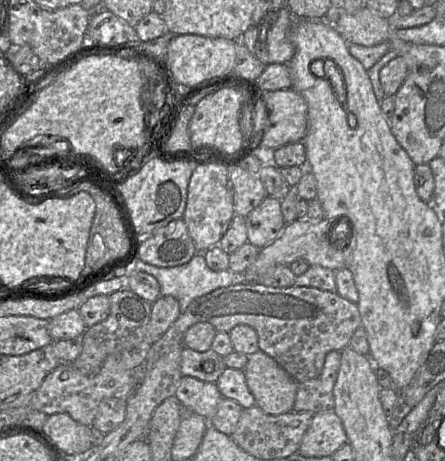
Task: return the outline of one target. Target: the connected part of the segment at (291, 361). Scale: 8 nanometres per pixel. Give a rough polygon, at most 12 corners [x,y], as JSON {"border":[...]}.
{"border":[[241,283],[193,300],[145,358],[145,376],[192,325],[251,326],[295,381],[361,325],[315,287]]}

